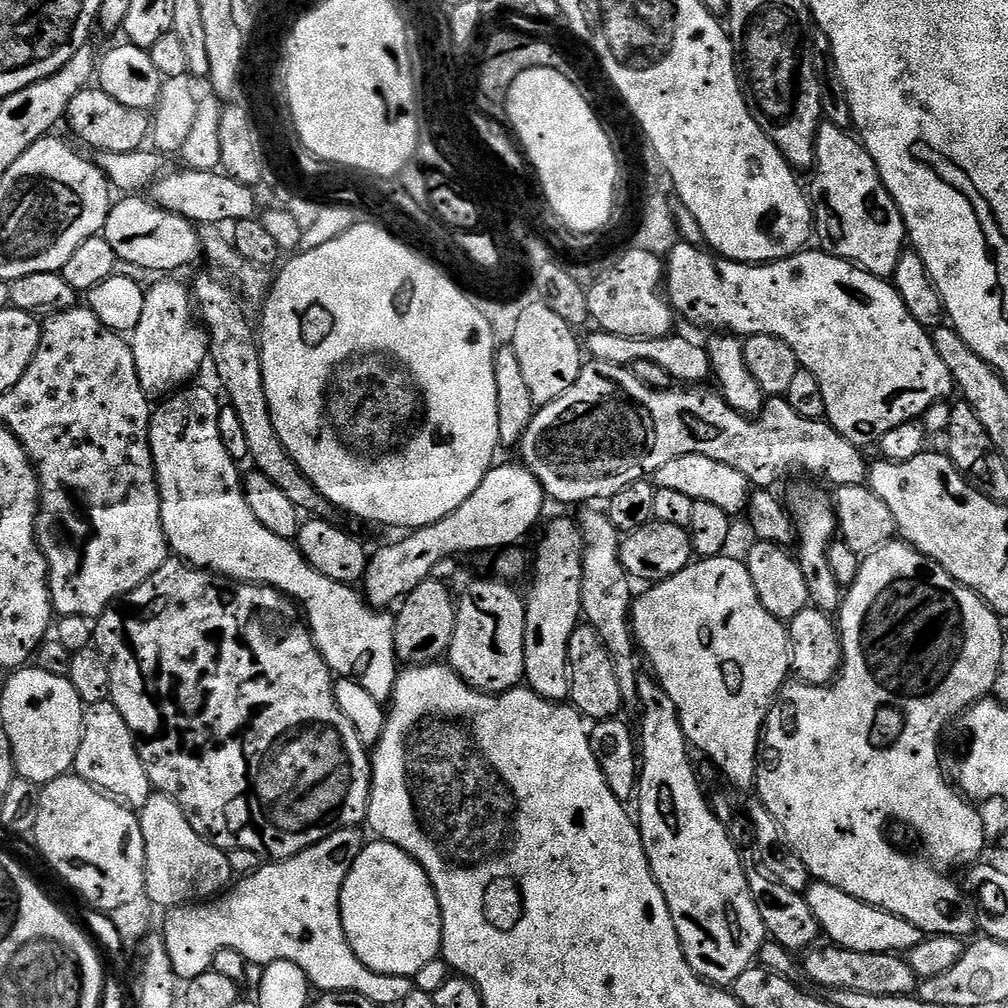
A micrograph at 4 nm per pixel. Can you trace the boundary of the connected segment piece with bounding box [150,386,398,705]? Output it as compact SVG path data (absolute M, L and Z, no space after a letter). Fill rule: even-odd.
M184 386L172 392L163 402L157 403L150 422L150 446L156 467L156 484L160 488L162 526L169 549L194 568L207 568L230 580L274 588L295 601L299 607L301 604L308 615L306 623L312 633L312 641L333 673L340 678L359 680L379 704L387 705L391 701L398 675L395 619L391 615L387 616L387 611L373 608L353 585L339 584L326 578L326 574L314 570L314 566L307 564L293 541L278 538L278 534L258 522L254 510L250 510L250 502L246 502L244 497L242 472L236 469L239 468L237 461L226 454L226 446L222 446L222 434L218 434L221 401L216 401L215 394L208 388L192 387Z

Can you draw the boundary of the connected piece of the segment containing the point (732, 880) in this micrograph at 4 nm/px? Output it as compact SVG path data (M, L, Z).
M640 678L636 682L636 700L641 712L640 728L638 727L638 827L642 834L642 846L646 850L650 870L666 898L666 906L670 906L670 918L674 918L686 962L709 984L731 986L738 974L753 967L766 943L762 914L758 914L758 906L754 906L754 898L748 885L748 872L731 834L728 833L729 825L716 817L709 797L704 797L704 792L700 789L700 780L692 769L691 758L688 757L690 745L682 730L678 710L674 702L670 702L670 694L662 690L660 683L654 678L647 679Z

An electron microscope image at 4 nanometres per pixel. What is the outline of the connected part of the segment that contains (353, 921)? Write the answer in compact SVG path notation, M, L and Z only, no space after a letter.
M376 838L355 858L340 888L340 920L354 954L368 969L384 976L414 978L424 966L439 957L443 947L444 925L437 892L416 859L393 843Z

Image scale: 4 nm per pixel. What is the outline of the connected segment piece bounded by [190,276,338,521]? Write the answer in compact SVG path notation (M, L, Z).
M200 276L190 284L190 292L198 305L198 316L210 337L210 360L216 363L216 372L228 391L227 403L242 421L242 431L246 433L246 446L255 471L266 474L290 502L304 514L322 520L335 521L338 509L304 477L302 470L290 458L286 446L278 438L274 418L270 414L270 402L266 398L264 379L260 369L260 349L254 328L248 325L248 316L240 305L241 297L231 292L220 280L212 276Z

